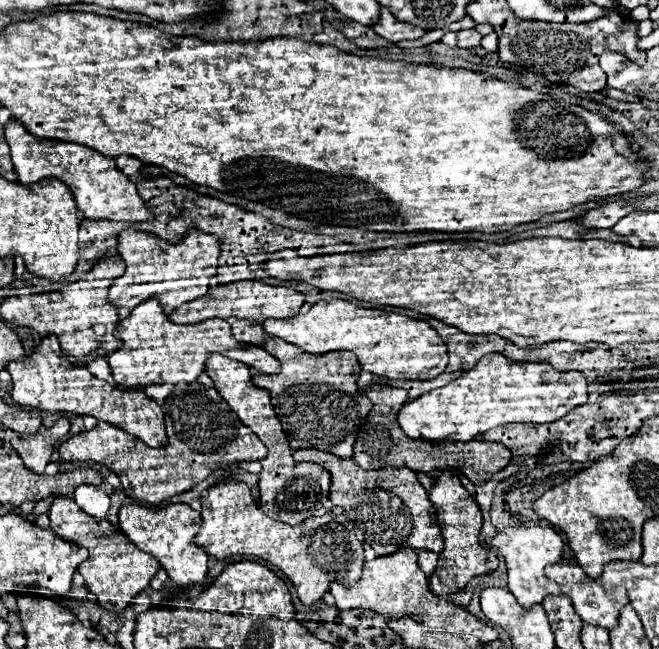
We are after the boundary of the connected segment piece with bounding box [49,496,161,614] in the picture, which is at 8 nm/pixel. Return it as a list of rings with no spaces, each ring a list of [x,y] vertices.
[[[57,496],[57,498],[53,500],[51,510],[49,510],[49,518],[51,518],[51,530],[53,530],[57,536],[61,536],[61,538],[65,538],[65,540],[69,540],[69,542],[81,544],[81,546],[85,546],[85,548],[89,550],[89,558],[79,566],[79,572],[81,572],[81,576],[83,576],[84,579],[83,586],[87,586],[91,594],[93,594],[93,600],[90,601],[97,601],[101,607],[108,611],[117,614],[122,612],[122,610],[131,604],[131,600],[133,600],[139,592],[143,592],[143,590],[149,586],[151,578],[153,578],[155,572],[161,568],[161,564],[159,564],[157,558],[153,558],[151,554],[145,554],[143,550],[139,550],[119,528],[109,528],[109,526],[113,526],[113,524],[109,524],[107,520],[95,520],[93,516],[81,512],[81,508],[77,508],[77,504],[75,504],[71,498],[67,498],[67,496]]]

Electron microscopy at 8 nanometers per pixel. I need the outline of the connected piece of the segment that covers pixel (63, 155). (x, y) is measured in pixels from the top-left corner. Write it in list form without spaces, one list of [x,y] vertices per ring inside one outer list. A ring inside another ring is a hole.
[[[11,118],[5,124],[5,140],[11,148],[11,160],[19,182],[29,186],[45,178],[63,180],[77,202],[81,214],[89,220],[131,220],[131,222],[145,222],[151,220],[153,214],[147,210],[145,202],[137,194],[135,184],[115,166],[113,158],[101,156],[91,148],[71,144],[71,142],[57,142],[57,140],[41,140],[29,134],[21,122]]]

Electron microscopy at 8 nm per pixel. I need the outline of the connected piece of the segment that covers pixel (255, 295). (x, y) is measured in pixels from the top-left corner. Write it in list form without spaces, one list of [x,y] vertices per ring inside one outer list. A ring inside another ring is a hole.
[[[243,280],[243,282],[233,282],[221,288],[215,288],[211,292],[211,296],[203,296],[199,300],[187,302],[183,306],[179,306],[177,310],[173,310],[169,314],[169,318],[175,324],[195,324],[195,322],[203,322],[207,318],[229,318],[245,319],[245,320],[265,320],[265,318],[289,318],[299,314],[301,306],[305,304],[305,296],[301,292],[297,292],[295,288],[289,286],[269,286],[265,282],[259,280]]]

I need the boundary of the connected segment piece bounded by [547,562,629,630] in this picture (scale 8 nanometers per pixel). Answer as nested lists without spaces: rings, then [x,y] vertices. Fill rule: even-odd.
[[[559,562],[559,564],[553,564],[547,568],[547,576],[557,582],[561,586],[561,592],[567,594],[571,600],[573,600],[573,606],[575,606],[575,612],[581,616],[583,622],[589,622],[589,624],[597,624],[597,626],[603,626],[607,630],[613,630],[617,626],[617,618],[619,618],[619,610],[629,602],[627,598],[627,592],[623,586],[615,586],[611,590],[605,590],[601,586],[599,580],[593,580],[585,574],[585,570],[577,564],[577,562]]]

